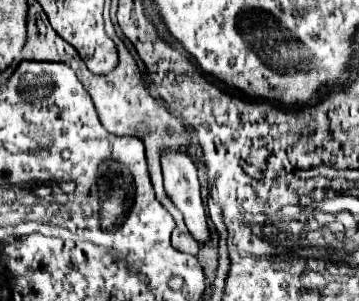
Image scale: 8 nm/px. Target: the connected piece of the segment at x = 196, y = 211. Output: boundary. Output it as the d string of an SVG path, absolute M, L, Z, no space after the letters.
M166 151L162 153L164 187L174 205L182 211L190 235L200 243L210 241L210 229L206 223L206 213L200 197L200 183L196 167L186 153Z

